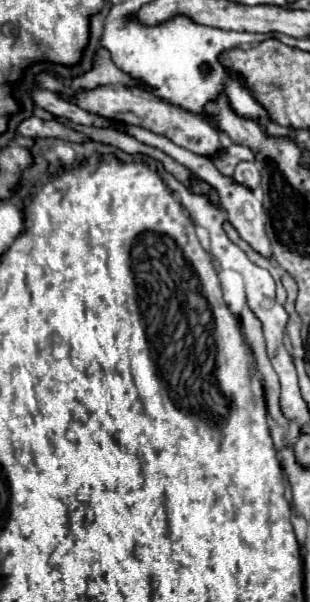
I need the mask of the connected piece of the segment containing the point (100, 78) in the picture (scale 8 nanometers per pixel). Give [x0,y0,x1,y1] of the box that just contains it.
[64,49,140,89]

